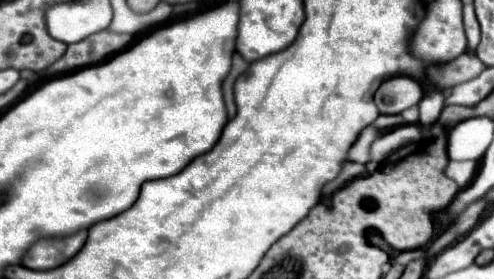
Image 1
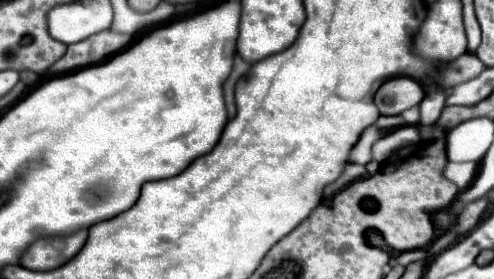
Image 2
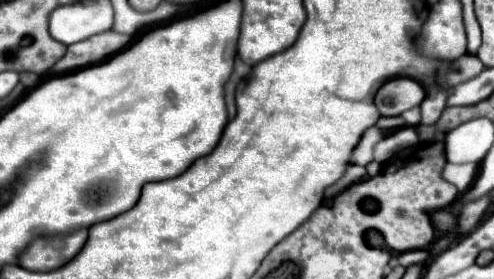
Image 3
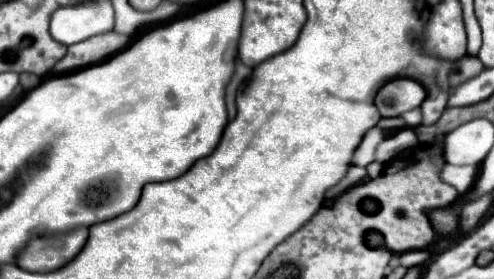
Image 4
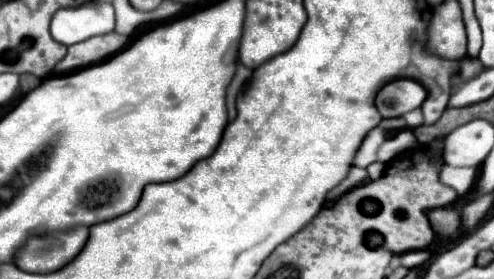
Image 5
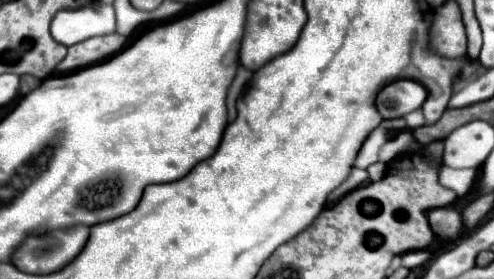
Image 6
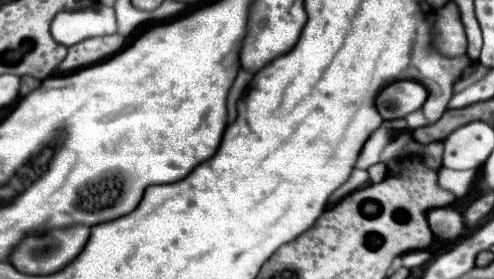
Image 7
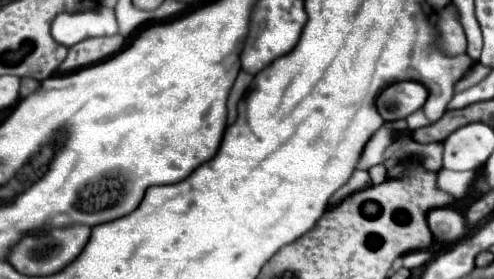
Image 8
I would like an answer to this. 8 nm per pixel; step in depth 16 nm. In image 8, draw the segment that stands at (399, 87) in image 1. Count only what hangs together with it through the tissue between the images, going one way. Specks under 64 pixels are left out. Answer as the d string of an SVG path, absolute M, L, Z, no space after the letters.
M396 82L388 86L376 100L378 112L386 122L402 120L420 110L428 98L428 90L418 82Z

